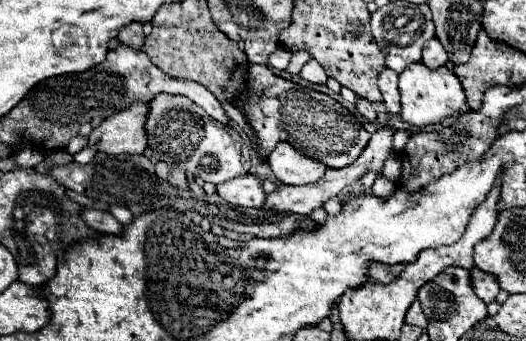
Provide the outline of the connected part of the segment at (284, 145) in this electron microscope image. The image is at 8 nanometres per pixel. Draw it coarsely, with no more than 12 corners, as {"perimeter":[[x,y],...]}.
{"perimeter":[[289,142],[267,160],[283,184],[311,184],[327,170]]}

